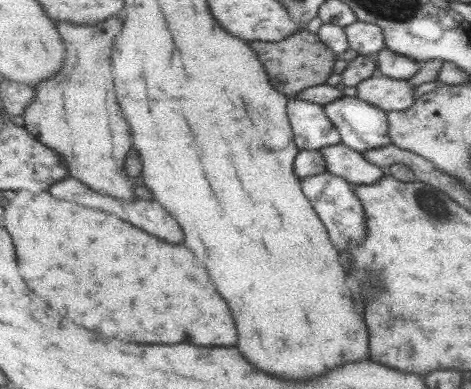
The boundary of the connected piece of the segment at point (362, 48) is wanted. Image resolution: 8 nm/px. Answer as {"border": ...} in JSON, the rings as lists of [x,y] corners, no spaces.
{"border":[[[355,20],[344,27],[348,49],[353,49],[357,54],[370,56],[384,47],[382,29],[372,23]]]}

